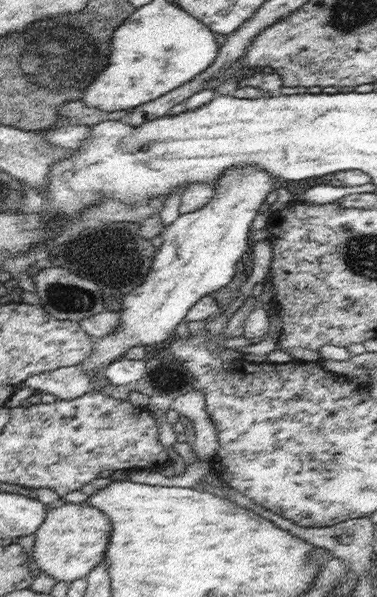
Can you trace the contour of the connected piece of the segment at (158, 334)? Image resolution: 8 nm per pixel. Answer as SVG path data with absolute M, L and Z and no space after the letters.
M258 168L226 171L214 182L214 197L206 207L172 221L162 232L163 245L143 284L122 298L116 330L95 341L92 354L79 364L81 370L94 378L100 366L116 362L129 348L168 341L197 300L228 285L234 279L236 262L249 250L250 225L270 195L272 180Z

